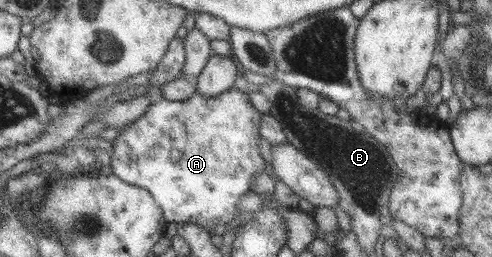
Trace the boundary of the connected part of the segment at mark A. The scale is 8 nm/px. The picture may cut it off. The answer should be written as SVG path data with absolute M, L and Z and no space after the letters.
M236 88L231 91L226 91L226 94L219 97L209 97L196 93L187 101L178 102L164 99L152 104L150 109L148 109L148 112L142 115L141 119L138 119L138 121L122 128L120 135L112 141L110 166L113 170L113 174L120 177L120 179L151 191L152 195L157 199L157 202L162 206L164 215L168 222L176 224L184 222L195 223L212 231L217 225L232 223L240 213L243 213L242 209L240 209L240 199L242 199L248 191L252 191L254 183L253 178L258 173L266 173L266 171L270 170L268 163L265 161L265 156L262 155L260 147L260 140L262 140L261 129L263 117L264 114L254 107L250 94L242 93L242 91L238 91Z

